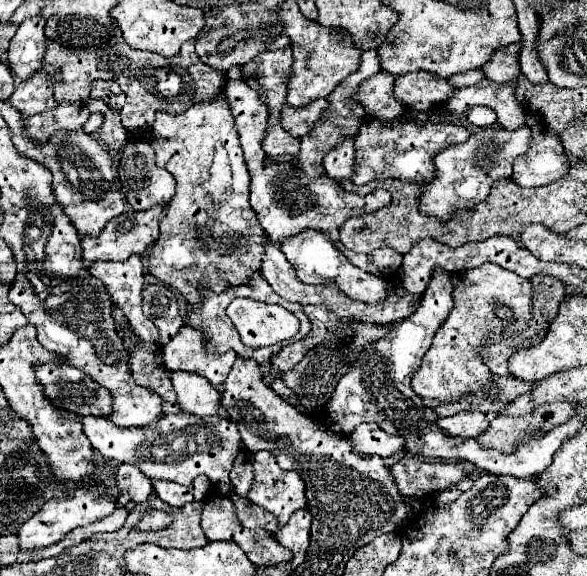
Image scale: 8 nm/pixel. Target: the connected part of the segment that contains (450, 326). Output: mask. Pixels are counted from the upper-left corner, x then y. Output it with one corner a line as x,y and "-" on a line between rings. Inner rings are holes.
484,263
476,269
468,269
452,275
452,285
454,285
452,291
454,307
446,317
446,321
438,327
432,345
422,359
420,369
412,377
412,389
420,397
432,397
438,399
440,403
456,401
470,391
478,391
490,385
492,373
482,363
480,355
476,353
476,347
490,335
502,335
506,333
506,329
510,333
512,329
516,329
514,325
518,325
518,333
520,333
522,329
526,329
532,311
530,281
494,263
-
496,303
506,305
516,315
516,321
506,321
496,317
494,313

